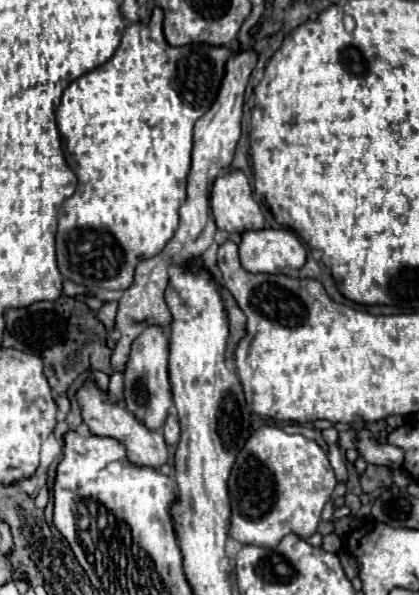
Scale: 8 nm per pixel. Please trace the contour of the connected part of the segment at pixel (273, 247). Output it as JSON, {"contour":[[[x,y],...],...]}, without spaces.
{"contour":[[[289,229],[250,230],[242,234],[240,262],[252,274],[290,274],[304,266],[306,250]]]}

